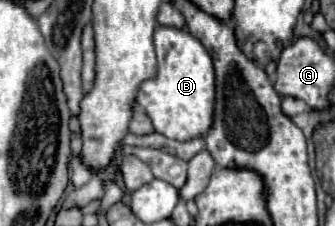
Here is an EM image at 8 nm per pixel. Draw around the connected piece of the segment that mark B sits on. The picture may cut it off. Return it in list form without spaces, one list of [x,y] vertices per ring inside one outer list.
[[[164,25],[156,27],[154,45],[158,49],[158,75],[140,85],[136,103],[152,119],[152,125],[158,133],[178,141],[204,137],[214,121],[216,95],[216,75],[210,53],[186,29]]]

